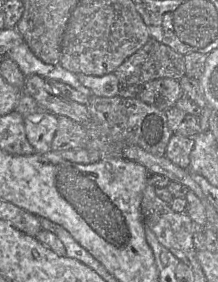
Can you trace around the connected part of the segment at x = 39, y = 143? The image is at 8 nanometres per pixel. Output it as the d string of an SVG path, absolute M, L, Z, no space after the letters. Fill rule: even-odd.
M46 112L36 118L24 118L24 127L28 142L35 152L45 153L51 145L58 128L58 116Z

